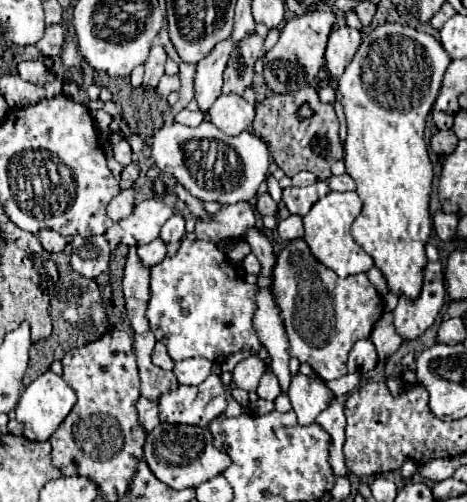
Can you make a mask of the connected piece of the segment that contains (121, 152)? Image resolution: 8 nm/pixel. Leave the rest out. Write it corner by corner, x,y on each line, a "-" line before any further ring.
122,139
118,145
114,145
112,151
114,151
114,159
116,159
122,167
126,167
126,165
132,163
132,149
130,149
130,145
128,145
126,139

